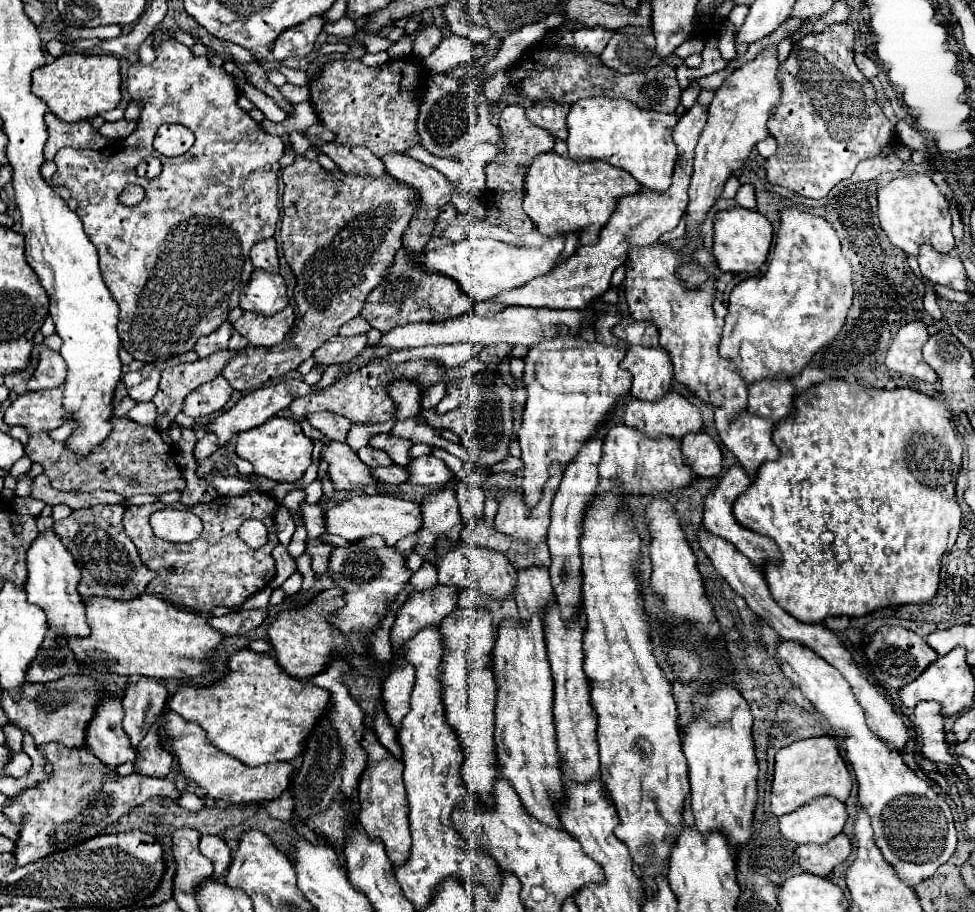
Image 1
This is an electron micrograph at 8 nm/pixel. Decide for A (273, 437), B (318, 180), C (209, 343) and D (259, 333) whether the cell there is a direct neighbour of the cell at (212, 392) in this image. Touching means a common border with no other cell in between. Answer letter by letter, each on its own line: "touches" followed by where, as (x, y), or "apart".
A: apart
B: touches (227, 381)
C: apart
D: apart

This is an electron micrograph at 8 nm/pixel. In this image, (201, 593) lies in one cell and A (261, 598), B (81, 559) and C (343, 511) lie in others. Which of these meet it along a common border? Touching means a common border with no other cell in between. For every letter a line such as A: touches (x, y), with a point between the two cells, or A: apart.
A: touches (253, 594)
B: touches (137, 551)
C: apart

